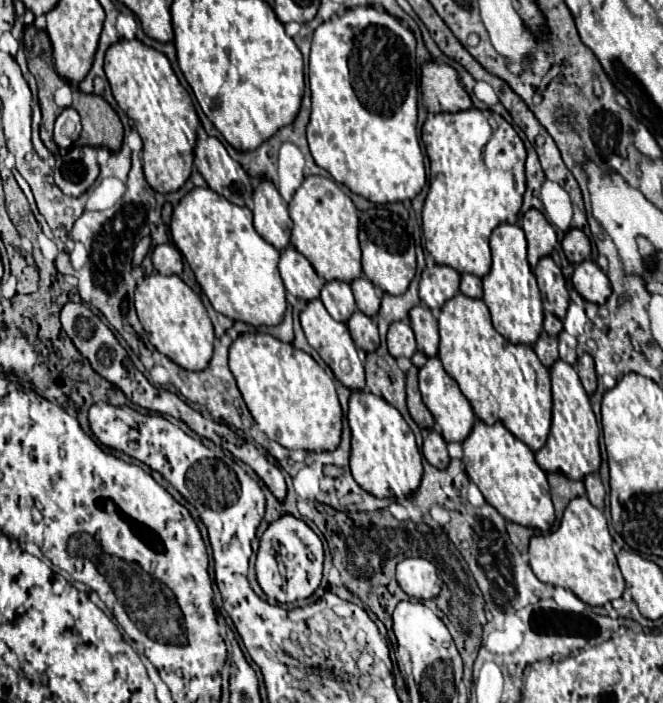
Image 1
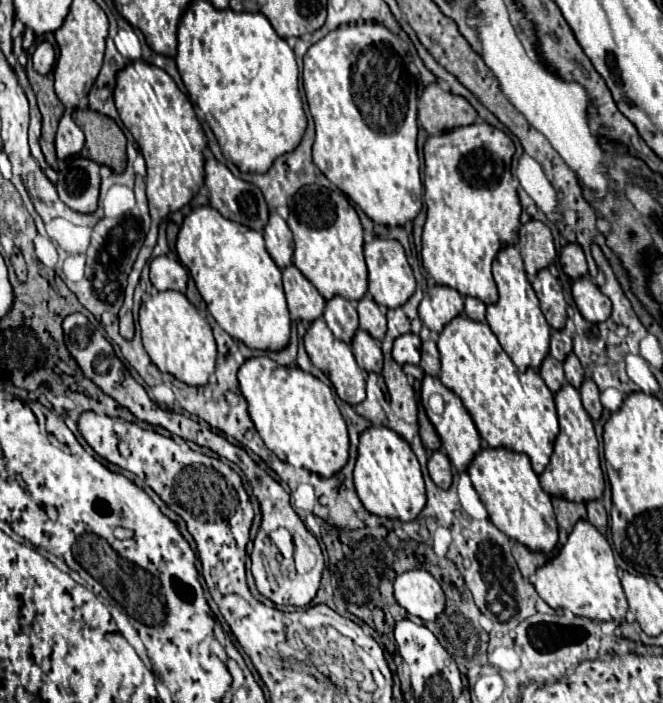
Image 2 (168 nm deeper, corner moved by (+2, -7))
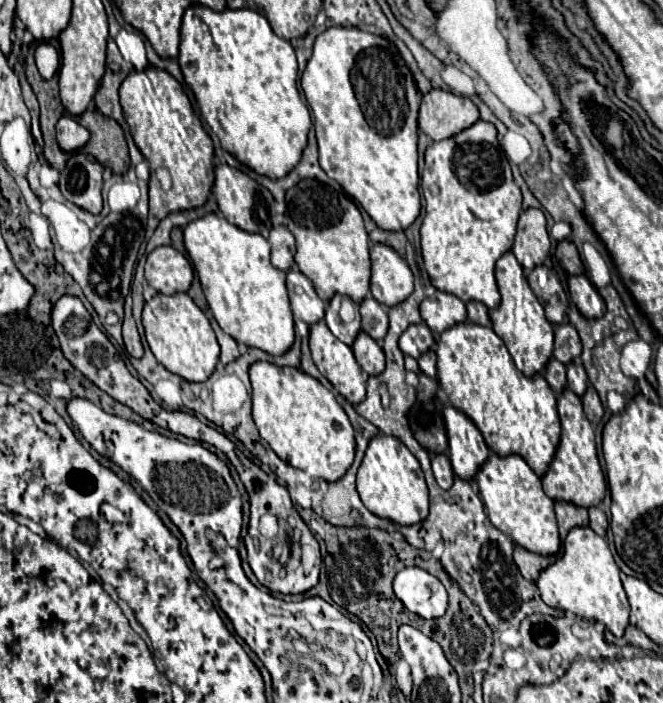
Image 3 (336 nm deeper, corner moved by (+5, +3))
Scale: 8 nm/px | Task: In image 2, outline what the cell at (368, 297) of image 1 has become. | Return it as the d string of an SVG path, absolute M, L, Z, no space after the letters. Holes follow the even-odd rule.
M364 296L358 302L358 314L360 314L360 328L366 330L374 340L382 342L386 334L386 316L380 312L378 304L370 296Z

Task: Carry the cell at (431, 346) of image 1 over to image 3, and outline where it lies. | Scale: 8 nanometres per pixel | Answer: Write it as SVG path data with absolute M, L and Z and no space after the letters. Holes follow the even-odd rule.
M429 350L429 352L421 354L419 368L421 368L421 372L425 372L431 378L437 374L437 356L435 356L435 350Z

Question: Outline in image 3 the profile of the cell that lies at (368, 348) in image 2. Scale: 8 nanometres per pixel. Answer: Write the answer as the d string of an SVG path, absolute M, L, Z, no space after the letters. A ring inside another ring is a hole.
M359 332L355 344L351 346L355 360L359 362L359 366L369 374L369 376L377 376L385 370L385 354L381 350L381 346L365 332Z

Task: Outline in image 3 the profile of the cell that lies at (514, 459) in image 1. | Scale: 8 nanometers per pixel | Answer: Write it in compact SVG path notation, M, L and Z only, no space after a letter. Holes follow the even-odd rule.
M493 452L475 474L475 482L479 484L479 494L489 520L503 534L507 534L519 546L537 554L555 554L559 550L561 540L557 532L553 500L547 498L541 488L541 478L519 454L499 456Z

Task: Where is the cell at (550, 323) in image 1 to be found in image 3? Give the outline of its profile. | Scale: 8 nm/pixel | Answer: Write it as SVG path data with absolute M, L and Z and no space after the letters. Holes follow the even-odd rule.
M559 324L555 326L555 350L553 356L567 364L571 360L577 360L581 354L581 342L577 336L577 330L571 324Z

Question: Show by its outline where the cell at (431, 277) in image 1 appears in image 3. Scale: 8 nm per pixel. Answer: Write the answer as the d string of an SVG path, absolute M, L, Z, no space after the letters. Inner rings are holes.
M437 290L431 298L425 298L421 302L421 318L425 320L425 324L433 332L441 334L443 330L451 328L453 324L459 324L459 322L467 320L465 302L461 302L453 294Z

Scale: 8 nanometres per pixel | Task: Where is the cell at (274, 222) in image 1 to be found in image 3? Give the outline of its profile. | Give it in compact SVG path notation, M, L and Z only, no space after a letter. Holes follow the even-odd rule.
M275 226L269 232L269 244L271 244L271 262L279 270L289 270L293 266L293 254L295 254L295 238L285 226Z

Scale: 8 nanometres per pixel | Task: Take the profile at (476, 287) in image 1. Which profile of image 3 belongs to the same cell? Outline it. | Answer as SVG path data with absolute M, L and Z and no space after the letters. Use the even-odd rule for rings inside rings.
M467 302L467 316L471 322L475 324L481 324L481 326L491 326L491 320L489 320L489 312L487 312L487 306L481 304L481 302Z

